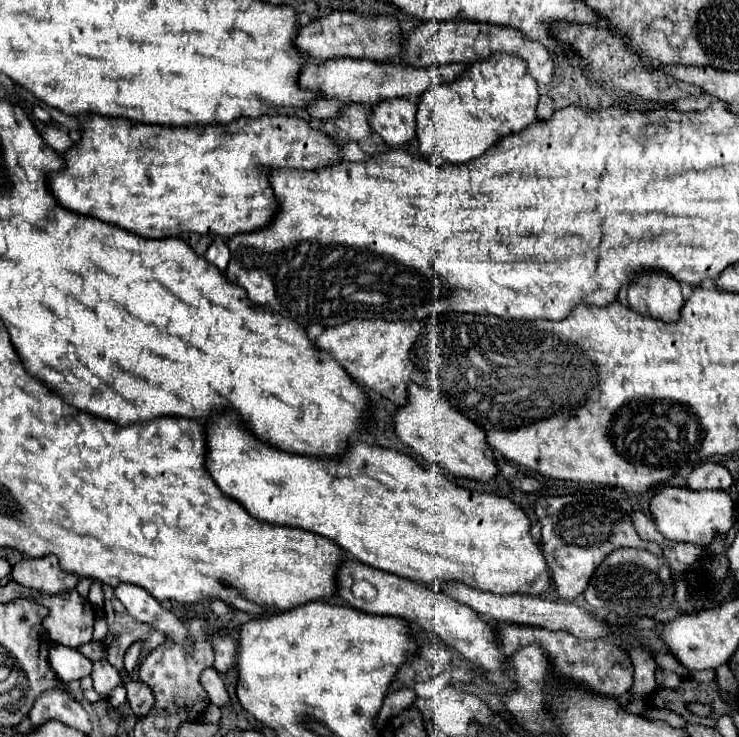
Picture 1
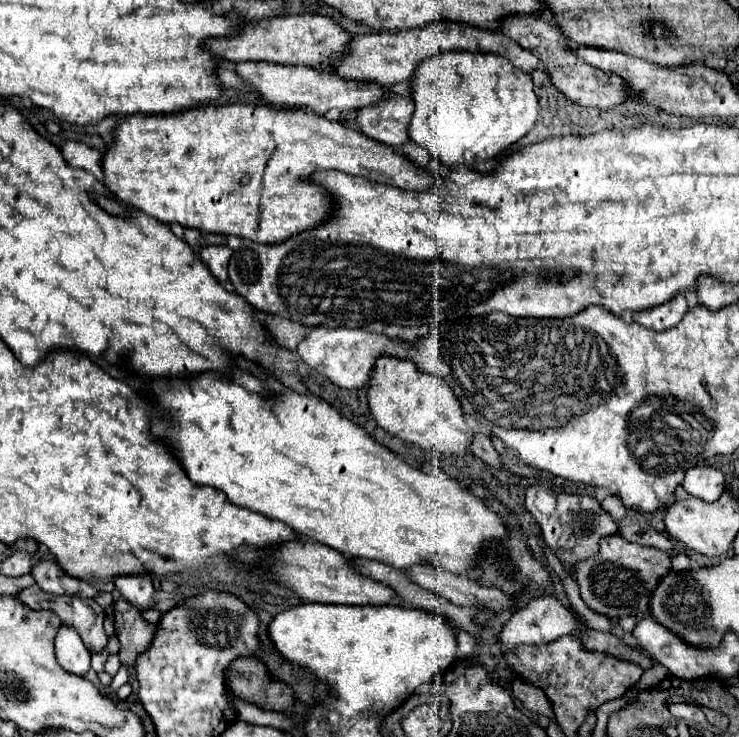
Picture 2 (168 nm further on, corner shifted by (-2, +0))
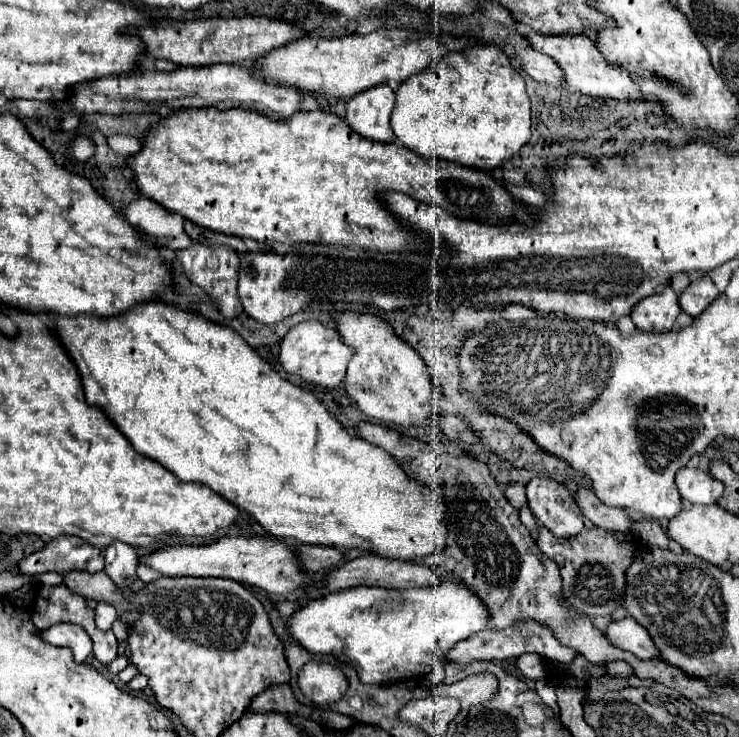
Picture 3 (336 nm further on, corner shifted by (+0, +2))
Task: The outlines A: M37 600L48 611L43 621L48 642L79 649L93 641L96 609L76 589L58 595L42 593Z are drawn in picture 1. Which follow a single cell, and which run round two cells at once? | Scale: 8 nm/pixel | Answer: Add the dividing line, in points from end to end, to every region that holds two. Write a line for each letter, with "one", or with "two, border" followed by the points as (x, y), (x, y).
A: one

